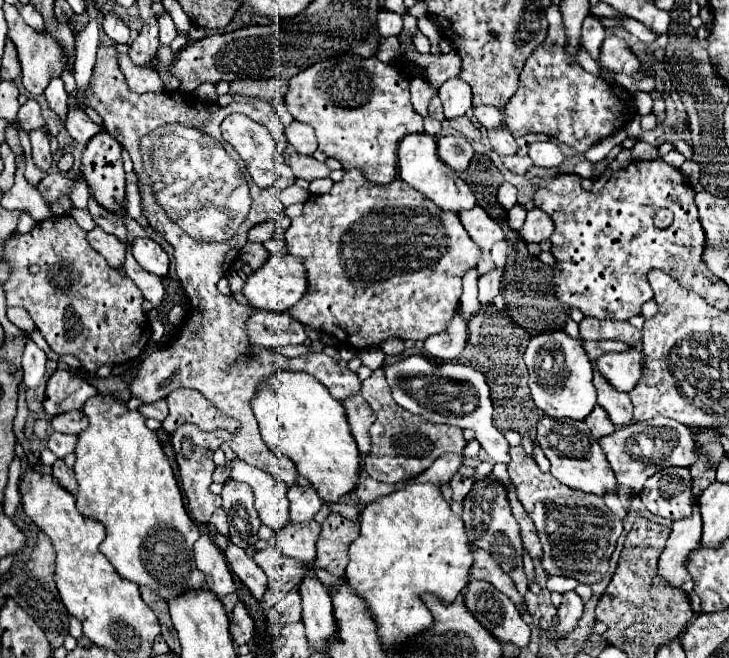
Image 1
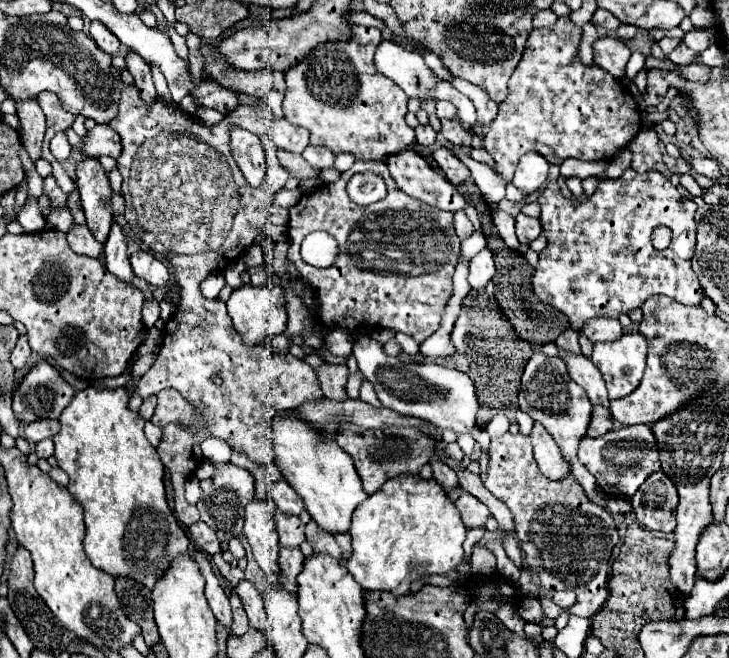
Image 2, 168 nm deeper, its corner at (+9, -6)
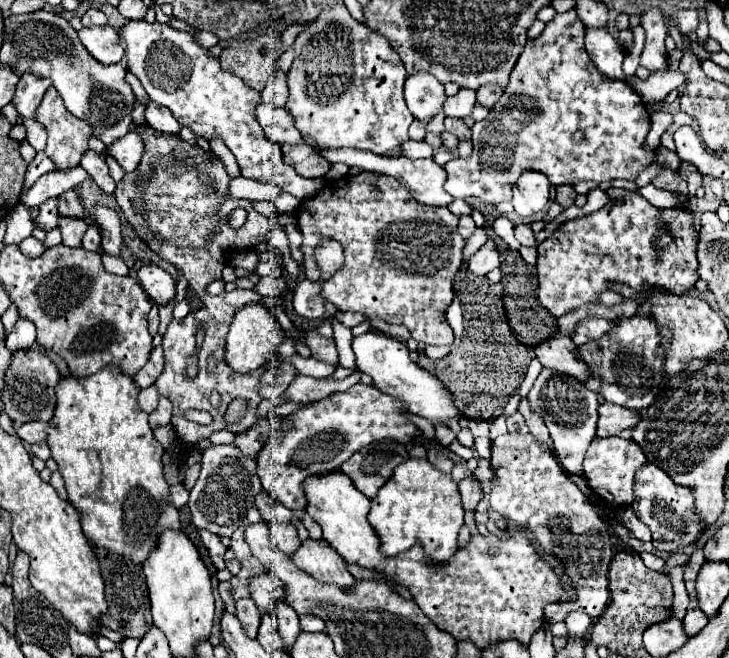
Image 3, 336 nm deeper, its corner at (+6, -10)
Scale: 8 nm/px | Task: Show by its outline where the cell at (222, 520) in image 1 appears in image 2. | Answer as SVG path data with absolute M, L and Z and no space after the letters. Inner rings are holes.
M194 522L194 524L190 526L190 534L192 534L192 540L194 540L202 550L206 550L208 554L218 554L218 552L222 552L222 550L220 550L220 542L218 542L214 530L208 528L204 522Z

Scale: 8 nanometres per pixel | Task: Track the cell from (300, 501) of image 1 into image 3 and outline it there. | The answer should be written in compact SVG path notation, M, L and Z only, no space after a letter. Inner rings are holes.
M355 384L349 392L337 392L327 400L315 402L295 414L289 414L283 422L283 432L273 438L257 458L257 474L285 508L303 510L307 500L301 488L303 478L317 472L339 468L349 454L381 438L391 438L401 444L411 442L419 432L405 416L405 406L395 398L381 394L375 386Z

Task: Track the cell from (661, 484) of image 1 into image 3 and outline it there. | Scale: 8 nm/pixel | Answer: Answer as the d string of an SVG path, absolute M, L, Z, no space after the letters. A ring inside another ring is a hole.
M651 464L645 466L645 470L637 472L635 478L635 502L631 504L633 512L641 522L645 522L653 532L653 544L657 550L675 552L689 542L697 540L705 526L697 522L693 514L693 496L689 490L677 486L659 466Z

